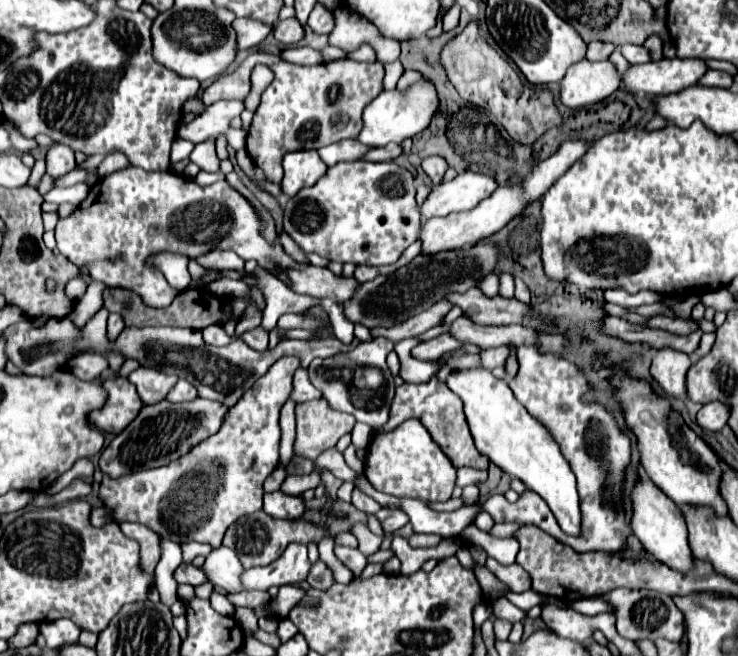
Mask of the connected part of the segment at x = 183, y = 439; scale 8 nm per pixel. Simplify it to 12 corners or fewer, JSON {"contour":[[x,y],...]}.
{"contour":[[206,398],[144,406],[102,450],[120,478],[180,458],[218,432],[226,406]]}

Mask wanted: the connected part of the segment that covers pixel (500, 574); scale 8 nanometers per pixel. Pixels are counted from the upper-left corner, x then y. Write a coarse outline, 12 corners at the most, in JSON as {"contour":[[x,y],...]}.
{"contour":[[488,558],[488,568],[512,592],[532,588],[532,578],[518,564],[502,566]]}

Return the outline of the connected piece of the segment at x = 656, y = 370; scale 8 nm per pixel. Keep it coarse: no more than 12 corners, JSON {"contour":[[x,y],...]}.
{"contour":[[656,350],[652,376],[670,396],[686,392],[690,356]]}

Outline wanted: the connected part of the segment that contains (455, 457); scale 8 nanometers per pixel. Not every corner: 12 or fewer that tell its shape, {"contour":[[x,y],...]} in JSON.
{"contour":[[402,384],[378,432],[418,418],[456,468],[488,470],[446,384]]}

